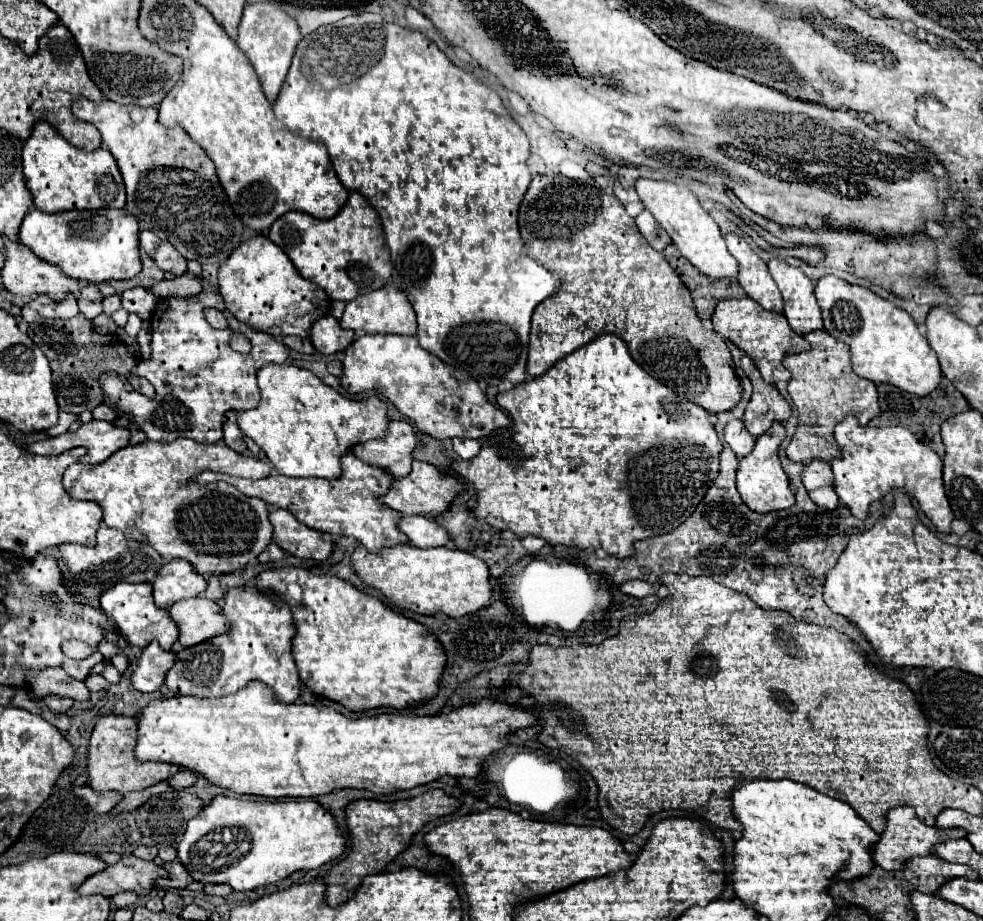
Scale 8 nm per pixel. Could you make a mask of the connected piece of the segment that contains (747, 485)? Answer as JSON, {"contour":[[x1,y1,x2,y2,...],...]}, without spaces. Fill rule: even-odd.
{"contour":[[774,422,770,426,770,430,766,430,760,438,756,438,756,446,754,450,740,460,738,466,738,474,736,474,736,488,742,496,742,500,746,502,746,506,754,512,766,514,772,510,782,510,782,508,790,508,794,504,794,494,790,492,790,484,788,478,780,466,780,458,778,458,778,446,784,440,786,432,784,426,780,422]]}

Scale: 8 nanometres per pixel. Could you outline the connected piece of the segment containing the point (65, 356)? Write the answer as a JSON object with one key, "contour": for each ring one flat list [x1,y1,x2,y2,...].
{"contour":[[82,314,70,320,40,320,28,324,28,336,42,348,46,358,50,360,54,392,60,410,82,414,84,410,94,410,102,404,102,390,98,386,98,376,102,372,114,370,118,374,130,374,136,360,130,356,122,340,114,334,102,336,92,330,90,320]]}

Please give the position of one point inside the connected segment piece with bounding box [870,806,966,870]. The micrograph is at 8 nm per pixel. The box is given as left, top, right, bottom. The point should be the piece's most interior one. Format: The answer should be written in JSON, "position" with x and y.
{"position":[905,836]}

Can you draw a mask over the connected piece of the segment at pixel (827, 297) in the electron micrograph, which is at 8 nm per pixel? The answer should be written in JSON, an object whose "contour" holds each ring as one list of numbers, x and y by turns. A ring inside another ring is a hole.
{"contour":[[828,274,828,276,824,276,816,282,816,300,818,300,818,306,822,308,824,330,830,336,834,336,838,342,844,342,844,344,850,346,852,366,854,366,854,372,860,378,872,380,874,384,878,384,878,382,894,384,900,390,916,394,916,396,928,396,940,384,942,372,940,372,936,352,930,348,926,336,922,336,918,332,918,326,916,326,916,322,912,320,912,316,908,312,894,306,890,300,880,298,870,288,850,284,850,282,842,280,838,276,832,276,832,274]]}

